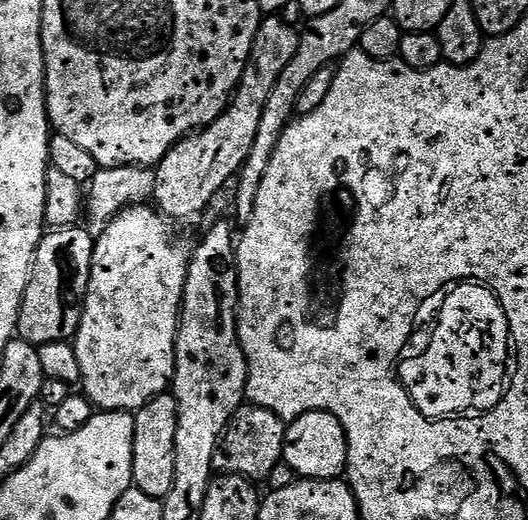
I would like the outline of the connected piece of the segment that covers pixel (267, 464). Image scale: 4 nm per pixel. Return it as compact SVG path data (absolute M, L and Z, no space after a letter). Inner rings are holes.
M249 402L243 403L230 420L230 425L226 427L226 433L222 435L222 441L218 444L214 455L214 472L228 476L243 476L251 482L268 479L277 470L278 464L280 468L283 463L282 451L287 427L287 421L272 414L272 410L264 410Z

